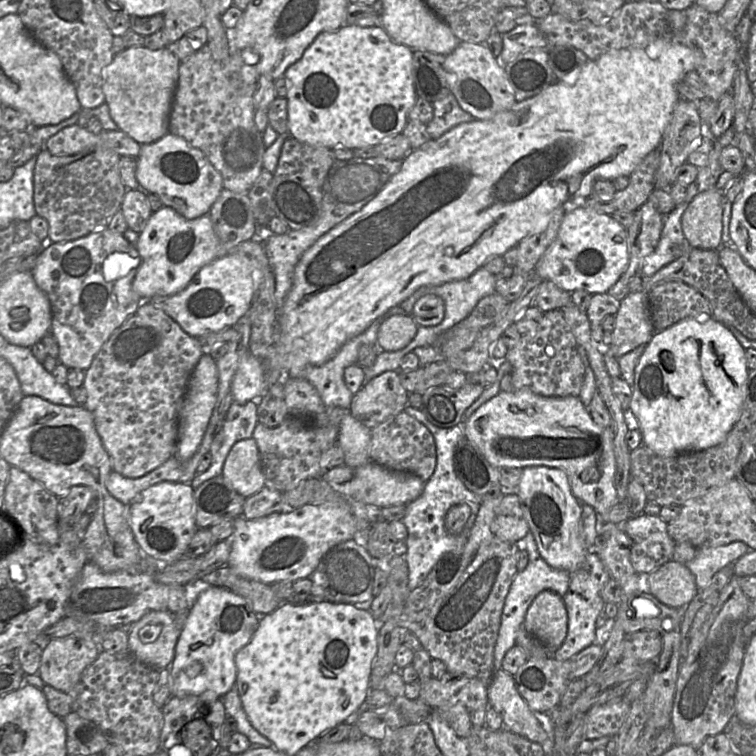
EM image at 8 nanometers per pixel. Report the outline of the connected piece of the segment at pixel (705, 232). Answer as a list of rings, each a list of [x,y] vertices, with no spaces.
[[[715,186],[698,193],[681,219],[685,238],[692,247],[716,249],[722,245],[723,191]]]

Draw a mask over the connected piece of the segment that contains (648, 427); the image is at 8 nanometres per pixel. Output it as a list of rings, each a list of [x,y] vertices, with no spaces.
[[[688,317],[663,331],[656,331],[636,365],[630,402],[643,445],[660,456],[671,457],[722,443],[740,417],[748,373],[745,348],[725,325],[713,317]]]

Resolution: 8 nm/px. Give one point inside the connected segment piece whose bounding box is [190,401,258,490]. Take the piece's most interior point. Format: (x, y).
(241, 419)

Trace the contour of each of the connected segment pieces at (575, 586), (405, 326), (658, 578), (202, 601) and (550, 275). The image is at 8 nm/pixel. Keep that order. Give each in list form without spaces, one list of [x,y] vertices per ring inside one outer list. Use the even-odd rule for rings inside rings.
[[[588,552],[583,565],[570,573],[569,588],[563,597],[568,615],[568,631],[563,644],[556,652],[551,654],[556,660],[569,660],[595,642],[596,619],[605,605],[601,598],[601,590],[610,579],[611,577],[602,561],[594,552]]]
[[[392,315],[385,319],[377,333],[377,344],[384,351],[406,347],[416,336],[418,324],[411,315]]]
[[[669,561],[650,574],[639,575],[648,592],[672,608],[685,607],[698,593],[694,575],[679,562]]]
[[[209,586],[192,603],[170,664],[171,696],[214,692],[223,697],[236,683],[236,653],[251,640],[260,616],[242,596],[222,587]]]
[[[579,206],[565,214],[556,239],[539,259],[535,272],[565,291],[584,290],[592,295],[607,293],[628,263],[628,229],[610,214]]]

